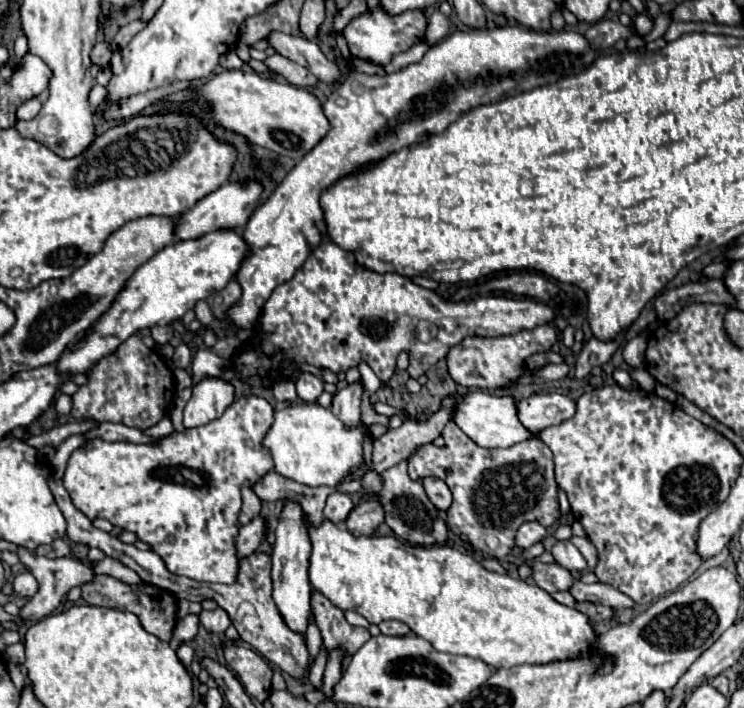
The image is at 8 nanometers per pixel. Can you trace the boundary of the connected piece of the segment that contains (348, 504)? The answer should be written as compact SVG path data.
M333 492L327 496L327 504L323 508L323 516L325 520L331 520L335 524L343 522L347 518L347 514L353 510L353 502L349 498L349 494L343 492Z

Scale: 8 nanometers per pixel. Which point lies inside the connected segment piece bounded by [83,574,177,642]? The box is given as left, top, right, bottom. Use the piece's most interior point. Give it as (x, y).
(156, 608)

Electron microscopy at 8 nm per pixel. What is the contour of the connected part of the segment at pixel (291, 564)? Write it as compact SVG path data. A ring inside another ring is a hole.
M285 500L279 516L279 524L275 528L275 544L273 544L273 600L285 618L287 626L295 632L305 632L309 620L309 598L311 598L311 582L307 578L309 570L309 556L311 556L311 542L307 530L307 516L303 508L293 502Z

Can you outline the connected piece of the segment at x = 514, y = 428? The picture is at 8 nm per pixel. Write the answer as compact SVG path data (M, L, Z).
M467 392L465 400L457 404L457 416L453 418L459 428L483 448L509 448L533 434L517 418L517 400L513 396L493 396L487 392Z

